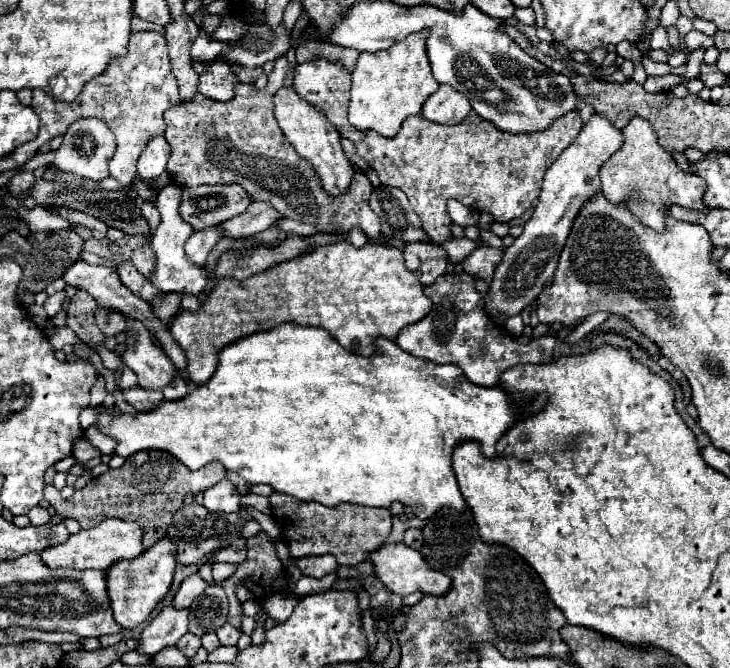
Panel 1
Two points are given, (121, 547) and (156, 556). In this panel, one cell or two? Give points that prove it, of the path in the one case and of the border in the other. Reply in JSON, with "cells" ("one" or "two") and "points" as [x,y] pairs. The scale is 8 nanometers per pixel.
{"cells":"two","points":[[105,571],[108,568],[111,568],[112,564],[115,564],[118,560],[132,559],[133,557],[139,556],[143,551],[145,551],[145,549]]}

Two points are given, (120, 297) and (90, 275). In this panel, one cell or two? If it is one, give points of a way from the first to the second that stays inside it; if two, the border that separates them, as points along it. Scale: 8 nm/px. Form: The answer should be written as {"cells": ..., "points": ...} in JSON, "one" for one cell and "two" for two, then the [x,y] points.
{"cells":"one","points":[[105,292]]}

